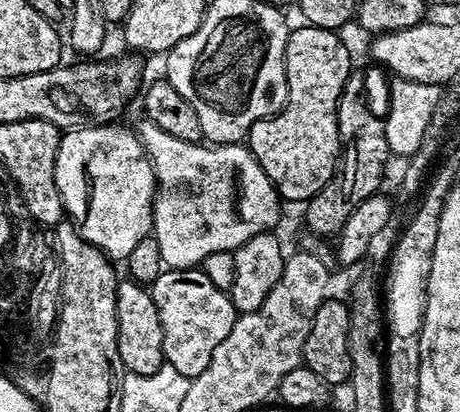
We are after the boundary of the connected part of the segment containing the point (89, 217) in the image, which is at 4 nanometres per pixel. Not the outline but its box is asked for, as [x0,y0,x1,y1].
[54,125,156,261]

